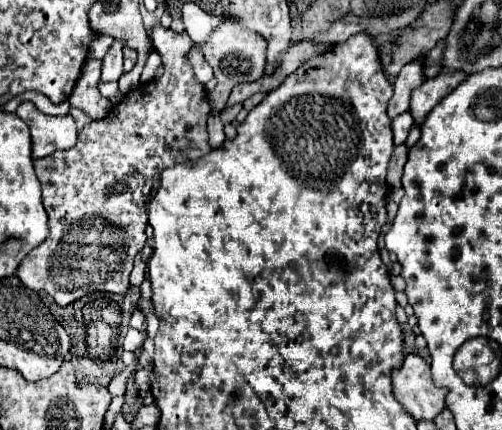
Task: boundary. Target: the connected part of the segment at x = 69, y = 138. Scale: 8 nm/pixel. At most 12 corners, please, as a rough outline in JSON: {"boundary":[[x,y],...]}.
{"boundary":[[34,102],[16,114],[32,132],[34,158],[76,144],[70,114],[48,116]]}

